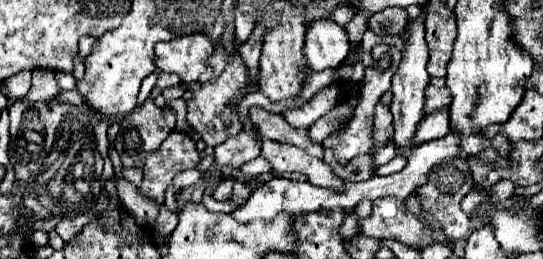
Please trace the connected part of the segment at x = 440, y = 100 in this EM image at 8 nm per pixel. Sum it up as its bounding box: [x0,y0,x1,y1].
[425,86,451,112]

